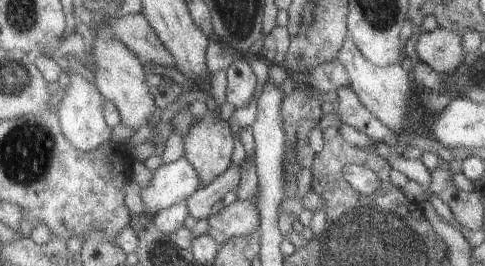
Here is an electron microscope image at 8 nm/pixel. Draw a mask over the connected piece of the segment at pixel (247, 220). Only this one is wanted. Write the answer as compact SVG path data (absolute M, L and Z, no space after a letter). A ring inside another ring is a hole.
M241 198L210 217L209 235L223 245L235 236L251 235L260 229L260 211L255 201Z

